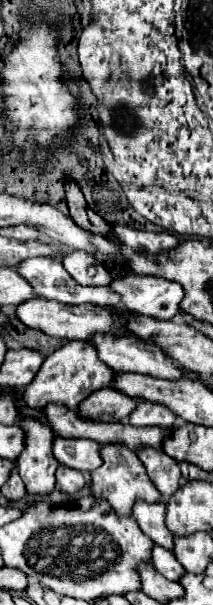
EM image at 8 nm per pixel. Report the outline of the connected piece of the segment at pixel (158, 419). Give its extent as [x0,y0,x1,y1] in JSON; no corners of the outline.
[130,402,176,428]

